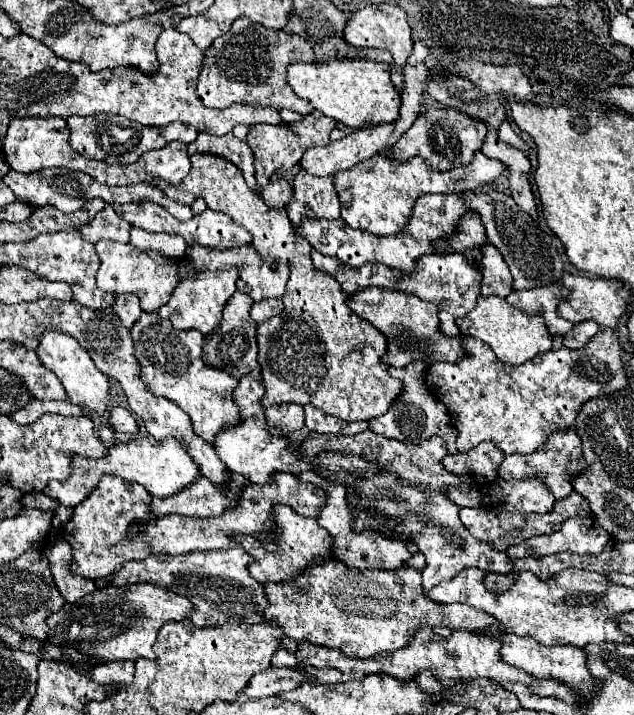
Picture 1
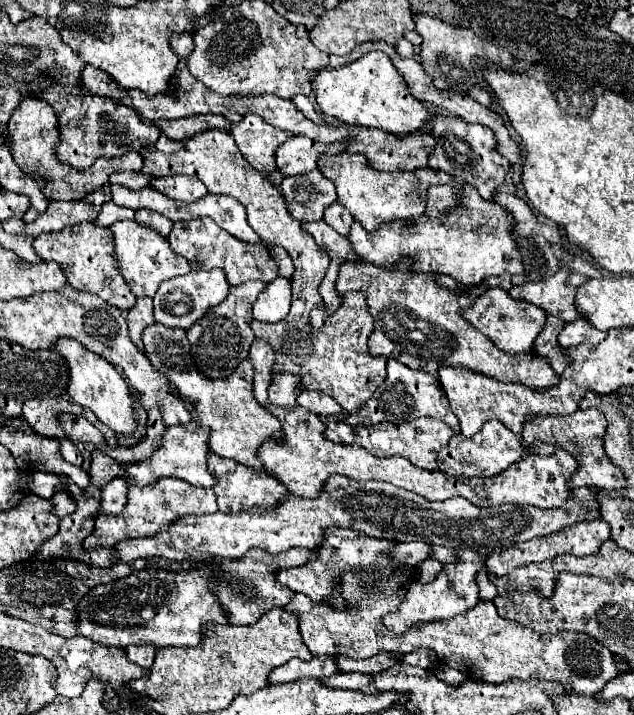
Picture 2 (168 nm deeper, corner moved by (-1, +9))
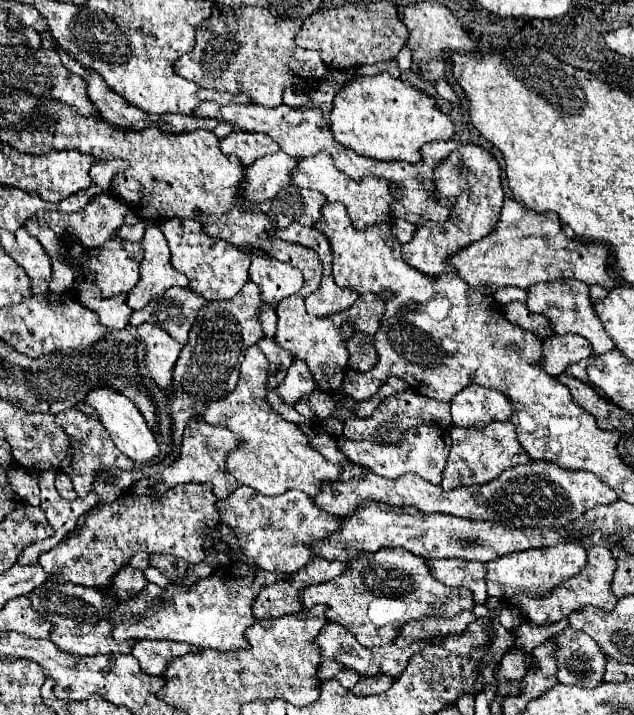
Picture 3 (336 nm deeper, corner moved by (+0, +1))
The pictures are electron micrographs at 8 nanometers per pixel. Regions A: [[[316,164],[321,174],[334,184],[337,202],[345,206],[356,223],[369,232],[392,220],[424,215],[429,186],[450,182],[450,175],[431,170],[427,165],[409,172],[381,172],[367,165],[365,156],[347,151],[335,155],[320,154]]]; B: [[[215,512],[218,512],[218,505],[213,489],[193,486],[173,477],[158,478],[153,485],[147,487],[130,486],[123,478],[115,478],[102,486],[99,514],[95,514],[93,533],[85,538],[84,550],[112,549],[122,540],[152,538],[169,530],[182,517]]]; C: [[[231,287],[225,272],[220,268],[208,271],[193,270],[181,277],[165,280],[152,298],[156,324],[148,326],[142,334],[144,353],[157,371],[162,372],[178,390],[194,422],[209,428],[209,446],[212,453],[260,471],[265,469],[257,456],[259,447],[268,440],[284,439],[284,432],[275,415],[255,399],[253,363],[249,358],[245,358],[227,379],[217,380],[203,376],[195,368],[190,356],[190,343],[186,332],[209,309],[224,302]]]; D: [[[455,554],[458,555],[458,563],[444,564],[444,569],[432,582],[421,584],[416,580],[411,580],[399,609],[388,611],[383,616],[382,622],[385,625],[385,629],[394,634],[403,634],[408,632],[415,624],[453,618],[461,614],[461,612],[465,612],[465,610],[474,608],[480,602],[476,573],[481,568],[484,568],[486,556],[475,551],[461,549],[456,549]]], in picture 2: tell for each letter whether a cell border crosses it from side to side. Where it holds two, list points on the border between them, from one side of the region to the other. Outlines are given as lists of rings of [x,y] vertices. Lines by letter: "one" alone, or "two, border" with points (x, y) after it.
A: one
B: two, border (129, 485), (124, 507), (120, 511), (116, 513), (99, 513)
C: two, border (156, 323), (162, 323), (173, 328), (180, 327), (186, 330)
D: one

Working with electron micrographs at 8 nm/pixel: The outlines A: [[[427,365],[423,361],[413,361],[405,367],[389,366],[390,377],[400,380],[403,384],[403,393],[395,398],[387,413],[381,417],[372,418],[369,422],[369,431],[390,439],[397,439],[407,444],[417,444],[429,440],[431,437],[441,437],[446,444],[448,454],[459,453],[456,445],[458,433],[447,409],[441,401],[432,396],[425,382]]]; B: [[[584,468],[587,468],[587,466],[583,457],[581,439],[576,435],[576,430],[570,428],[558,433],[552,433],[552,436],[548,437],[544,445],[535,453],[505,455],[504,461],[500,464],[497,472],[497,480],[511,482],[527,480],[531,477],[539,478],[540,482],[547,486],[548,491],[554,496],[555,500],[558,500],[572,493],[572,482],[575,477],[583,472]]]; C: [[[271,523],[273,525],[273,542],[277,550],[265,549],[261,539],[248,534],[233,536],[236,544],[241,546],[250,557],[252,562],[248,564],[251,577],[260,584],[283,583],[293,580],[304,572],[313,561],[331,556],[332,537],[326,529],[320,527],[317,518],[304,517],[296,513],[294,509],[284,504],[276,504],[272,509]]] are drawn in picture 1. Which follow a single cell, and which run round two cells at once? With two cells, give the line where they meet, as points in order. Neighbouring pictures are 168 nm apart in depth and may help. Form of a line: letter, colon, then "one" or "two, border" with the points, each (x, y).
A: one
B: one
C: one

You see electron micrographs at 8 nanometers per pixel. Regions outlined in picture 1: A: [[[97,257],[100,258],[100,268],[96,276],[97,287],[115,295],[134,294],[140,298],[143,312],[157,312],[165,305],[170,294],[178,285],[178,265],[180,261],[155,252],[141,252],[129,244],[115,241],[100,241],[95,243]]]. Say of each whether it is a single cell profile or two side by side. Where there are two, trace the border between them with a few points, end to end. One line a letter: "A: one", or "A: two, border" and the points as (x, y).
A: one

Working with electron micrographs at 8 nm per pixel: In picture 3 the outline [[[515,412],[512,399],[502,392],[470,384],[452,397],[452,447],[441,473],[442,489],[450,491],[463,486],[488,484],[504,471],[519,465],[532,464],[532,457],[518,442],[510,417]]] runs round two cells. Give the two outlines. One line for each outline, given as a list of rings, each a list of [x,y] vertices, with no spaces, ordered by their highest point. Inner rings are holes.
[[[470,384],[452,397],[453,425],[480,431],[494,421],[508,422],[515,408],[512,399],[502,392]]]
[[[494,421],[480,431],[454,425],[449,431],[452,447],[448,461],[441,473],[441,484],[439,485],[444,490],[450,491],[463,486],[488,484],[510,468],[532,464],[532,457],[518,442],[516,429],[512,422]]]

